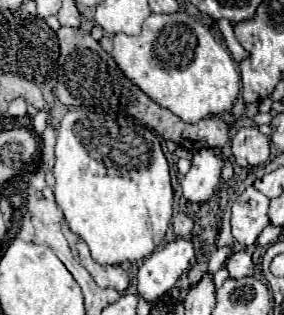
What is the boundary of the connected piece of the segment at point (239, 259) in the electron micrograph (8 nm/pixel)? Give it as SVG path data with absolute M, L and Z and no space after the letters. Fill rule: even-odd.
M244 249L232 253L226 261L226 267L230 271L230 277L232 279L242 279L242 277L248 277L254 273L254 265L252 265L252 255Z

